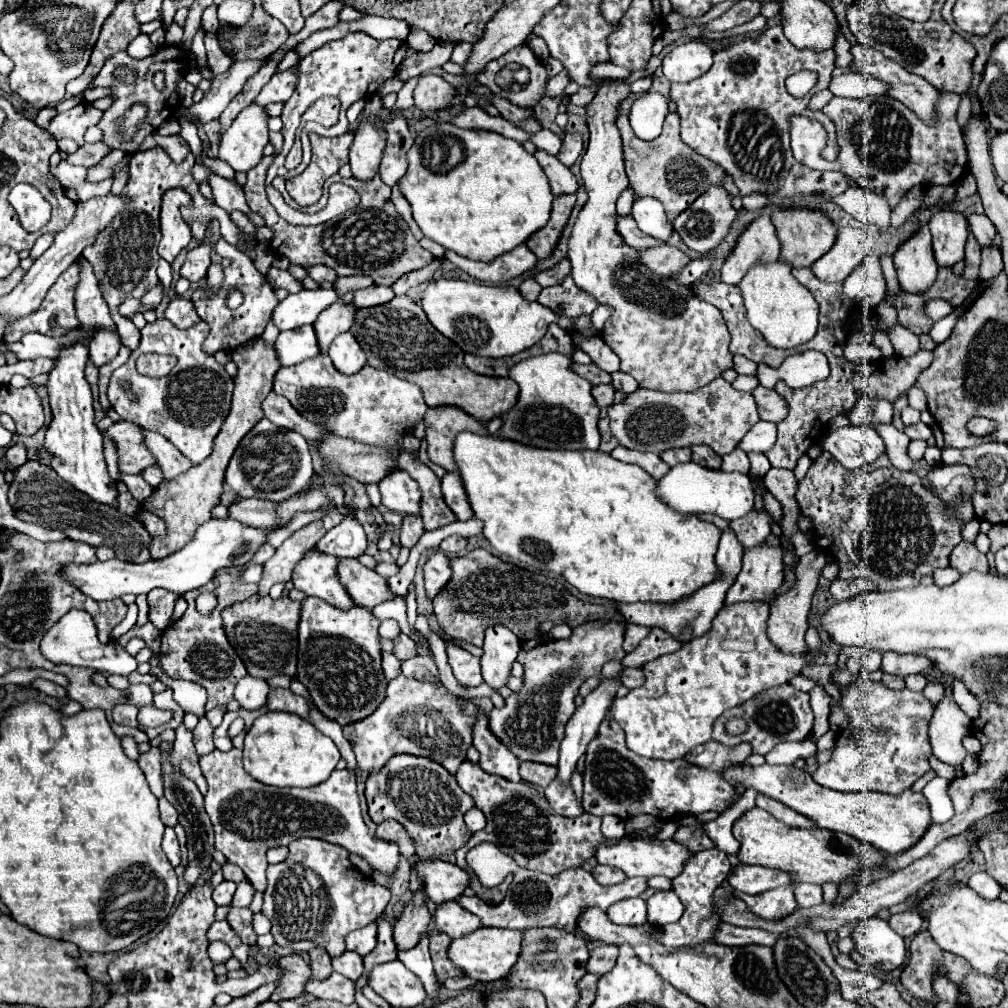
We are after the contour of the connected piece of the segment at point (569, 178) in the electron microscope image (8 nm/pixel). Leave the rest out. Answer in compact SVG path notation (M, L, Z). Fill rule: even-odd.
M538 150L536 154L536 160L540 162L540 166L544 168L548 180L550 180L550 186L552 186L552 194L554 196L560 196L560 194L576 194L578 192L578 180L576 176L570 172L570 168L566 168L560 160L556 160L554 156Z

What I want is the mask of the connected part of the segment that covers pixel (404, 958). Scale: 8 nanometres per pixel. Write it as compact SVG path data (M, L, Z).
M424 936L420 940L420 944L414 946L412 950L398 952L398 960L422 980L428 998L436 1000L436 996L438 996L438 978L436 978L436 972L434 972L432 960L430 960L430 952L428 952L428 936Z

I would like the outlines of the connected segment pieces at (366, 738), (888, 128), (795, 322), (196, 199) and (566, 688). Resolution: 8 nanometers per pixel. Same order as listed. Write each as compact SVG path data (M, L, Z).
M398 676L388 684L386 698L376 712L360 722L344 726L344 736L354 748L360 770L378 772L392 756L408 752L432 758L450 774L456 774L472 746L472 716L460 712L460 698L450 694L442 684Z
M941 92L936 100L936 112L938 120L932 124L924 124L916 114L912 114L904 104L890 96L868 96L862 100L854 98L832 98L822 112L836 124L836 136L838 136L838 158L828 164L828 170L838 170L852 180L856 180L864 190L872 194L882 194L888 200L890 210L898 206L902 196L912 190L914 186L946 186L958 182L966 174L966 148L964 148L964 136L956 122L956 112L960 104L960 94L956 92Z
M784 262L754 264L752 270L740 282L744 306L748 310L750 324L764 336L774 348L796 348L814 338L818 328L818 302L814 296L792 276L792 268Z
M160 146L150 148L146 152L136 152L130 162L128 184L120 192L120 196L124 196L128 200L128 204L124 206L124 212L120 212L120 216L116 216L116 220L112 220L112 224L108 224L108 228L104 228L104 232L100 232L96 242L92 246L86 246L82 252L82 256L94 268L94 274L100 282L102 296L108 302L114 324L122 336L122 344L130 350L134 350L138 346L140 330L118 312L118 306L126 298L142 298L148 290L152 290L160 282L158 274L156 274L158 242L160 242L160 218L158 216L160 216L160 204L162 204L164 192L168 192L172 188L182 188L192 196L190 228L192 228L192 236L198 244L204 240L204 230L206 230L206 226L202 222L198 222L198 218L208 216L208 220L210 220L210 218L216 218L218 214L226 212L226 210L218 208L216 204L206 204L204 196L198 190L198 184L192 180L192 174L190 174L190 168L194 166L194 162L196 162L194 154L190 154L188 160L184 160L182 164L176 164Z
M586 622L576 626L568 640L544 640L536 648L518 654L516 660L524 666L524 686L512 692L502 708L488 714L488 728L520 762L558 764L560 740L564 738L566 722L574 714L578 688L588 678L600 678L602 664L624 658L624 628L626 622Z

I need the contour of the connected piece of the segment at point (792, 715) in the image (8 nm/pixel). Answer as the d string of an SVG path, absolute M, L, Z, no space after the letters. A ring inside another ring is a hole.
M782 684L782 686L770 688L770 690L764 690L758 696L754 696L752 700L748 700L746 704L740 704L740 706L724 712L720 718L716 718L716 724L712 726L712 740L718 740L724 746L738 746L742 742L748 742L748 744L752 744L752 754L760 754L760 756L766 756L780 742L806 740L812 732L812 720L814 720L808 700L810 700L810 696L806 692L800 692L790 684ZM730 718L744 718L748 722L748 732L738 738L726 736L724 724Z

